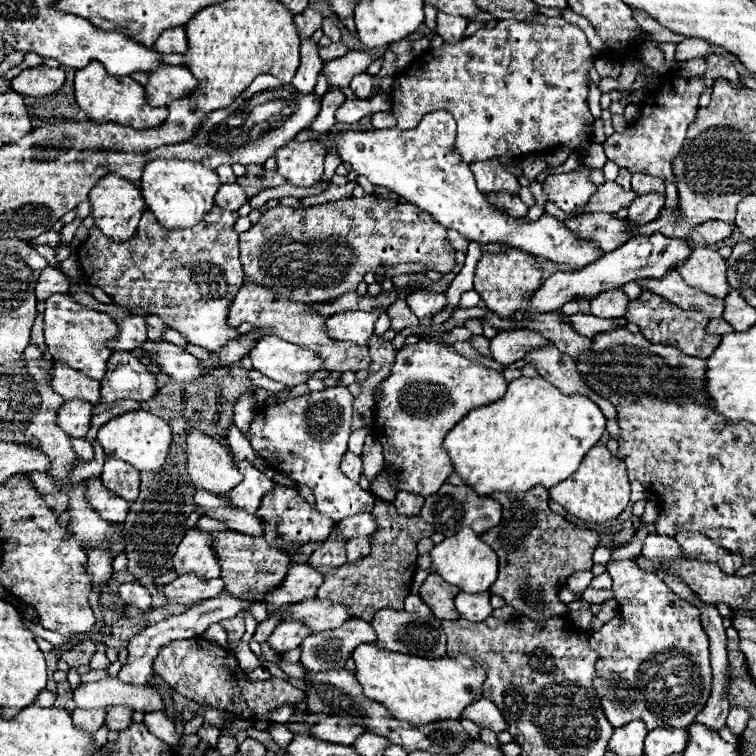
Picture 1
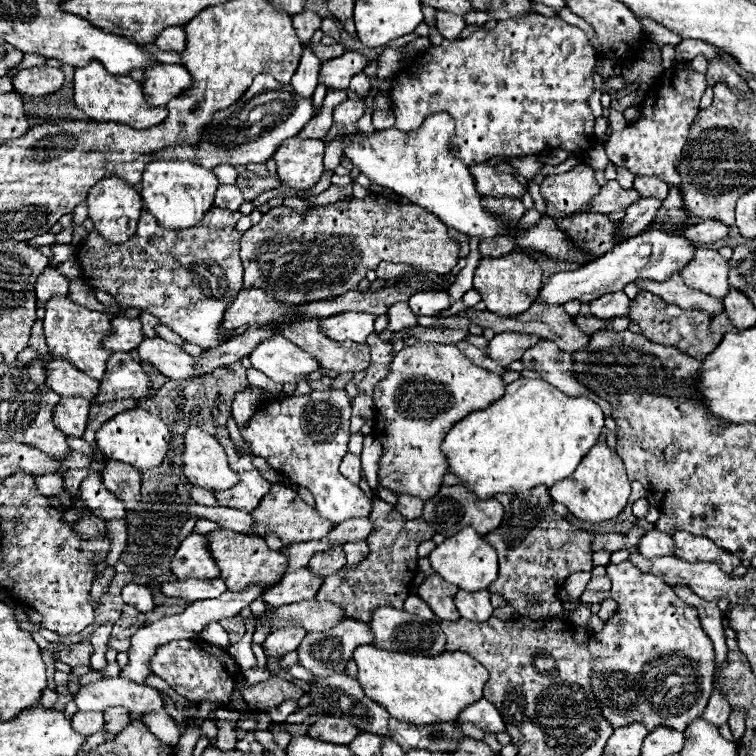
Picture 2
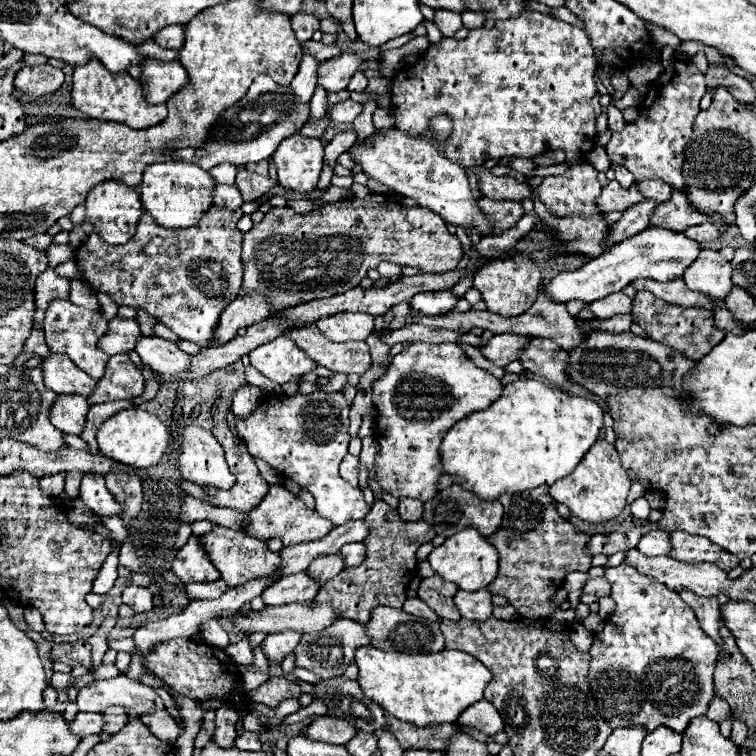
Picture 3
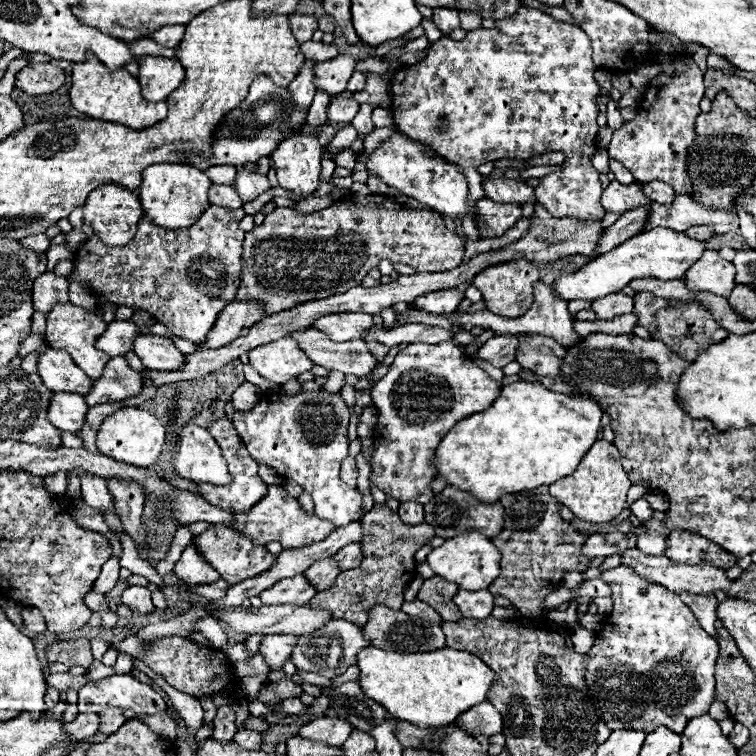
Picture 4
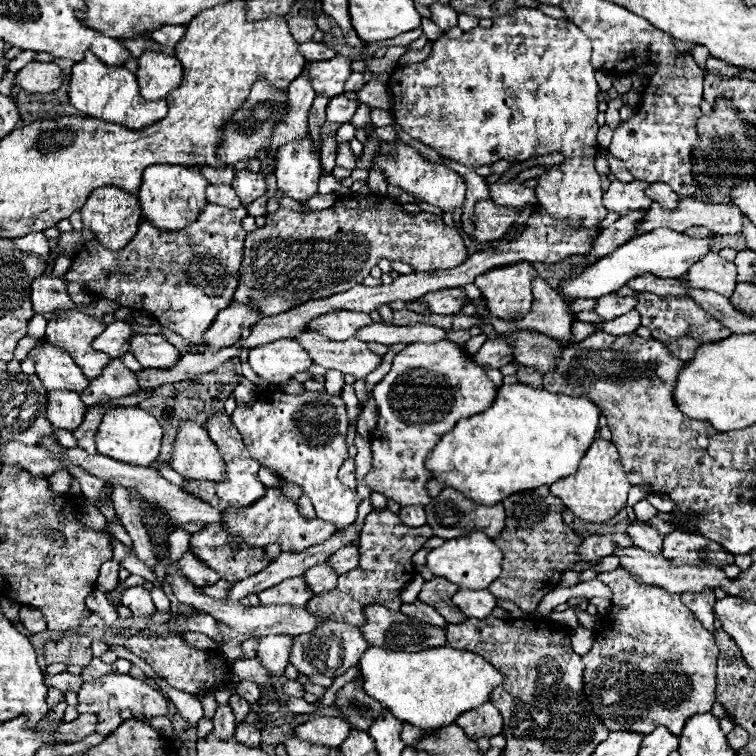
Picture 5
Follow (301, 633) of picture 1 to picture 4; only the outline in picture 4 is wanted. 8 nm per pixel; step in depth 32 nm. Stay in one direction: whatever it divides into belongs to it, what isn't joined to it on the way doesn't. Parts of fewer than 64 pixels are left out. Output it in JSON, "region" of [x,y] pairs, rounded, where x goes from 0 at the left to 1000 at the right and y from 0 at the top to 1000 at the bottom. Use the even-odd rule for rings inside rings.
{"region":[[[360,839],[347,844],[341,862],[349,868],[349,876],[354,878],[357,886],[373,886],[378,873],[384,870],[389,852],[392,852],[389,839]]]}

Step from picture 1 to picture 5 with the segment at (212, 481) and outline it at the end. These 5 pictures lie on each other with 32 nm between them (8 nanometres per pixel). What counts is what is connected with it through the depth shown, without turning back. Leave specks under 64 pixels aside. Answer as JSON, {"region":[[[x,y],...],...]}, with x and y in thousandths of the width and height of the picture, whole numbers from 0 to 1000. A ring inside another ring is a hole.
{"region":[[[241,558],[233,569],[233,579],[228,585],[228,606],[225,616],[238,627],[254,635],[294,635],[296,632],[296,611],[278,582],[275,571],[257,561]]]}

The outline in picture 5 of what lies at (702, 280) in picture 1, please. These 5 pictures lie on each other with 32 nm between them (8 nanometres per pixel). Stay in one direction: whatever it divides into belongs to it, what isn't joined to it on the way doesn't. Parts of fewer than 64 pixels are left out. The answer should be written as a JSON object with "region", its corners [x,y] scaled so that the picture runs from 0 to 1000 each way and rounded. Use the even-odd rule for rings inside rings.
{"region":[[[937,333],[929,344],[913,352],[910,357],[910,376],[926,384],[942,384],[955,392],[968,392],[976,370],[974,370],[974,352],[952,341],[947,333]]]}

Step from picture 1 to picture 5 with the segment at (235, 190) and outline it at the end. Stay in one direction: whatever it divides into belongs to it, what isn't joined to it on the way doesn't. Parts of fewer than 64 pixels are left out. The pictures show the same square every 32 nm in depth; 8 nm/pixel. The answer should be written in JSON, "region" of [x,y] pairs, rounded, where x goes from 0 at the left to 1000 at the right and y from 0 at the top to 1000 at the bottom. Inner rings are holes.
{"region":[[[280,243],[272,249],[272,265],[278,270],[288,270],[288,272],[296,272],[296,275],[315,275],[320,272],[315,259],[310,257],[307,246],[299,246],[299,243]]]}

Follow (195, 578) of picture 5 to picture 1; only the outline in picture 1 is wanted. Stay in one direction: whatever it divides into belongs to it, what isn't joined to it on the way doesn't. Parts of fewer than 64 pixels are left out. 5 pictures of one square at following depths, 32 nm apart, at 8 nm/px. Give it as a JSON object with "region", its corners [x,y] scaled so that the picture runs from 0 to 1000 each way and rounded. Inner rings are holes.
{"region":[[[259,698],[249,701],[228,738],[228,754],[235,762],[243,762],[249,757],[275,765],[291,762],[291,746],[280,725],[280,709]]]}

